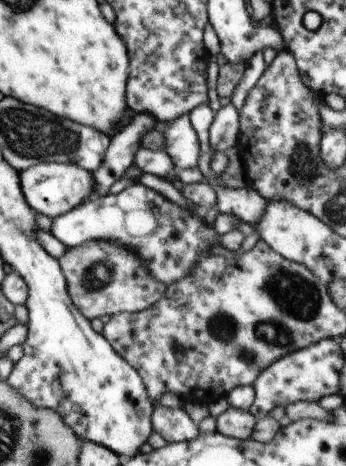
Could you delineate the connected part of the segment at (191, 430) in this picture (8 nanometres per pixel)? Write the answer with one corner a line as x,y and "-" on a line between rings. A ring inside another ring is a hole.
156,406
155,416
152,418
155,431
167,443
181,443
194,440
200,436
198,425
181,408
166,408

